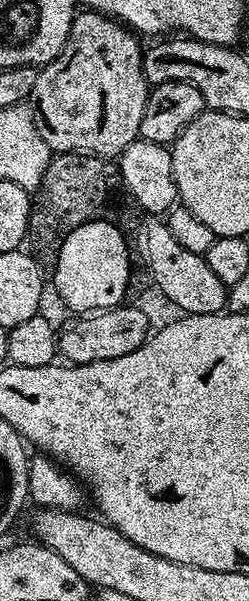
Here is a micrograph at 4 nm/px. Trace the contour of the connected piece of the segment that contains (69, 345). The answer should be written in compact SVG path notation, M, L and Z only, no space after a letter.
M119 305L109 311L90 313L85 317L74 317L65 322L57 332L58 355L67 364L104 361L112 357L124 357L146 342L151 334L150 319L138 307Z

